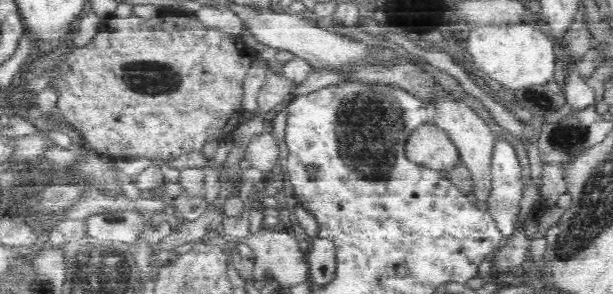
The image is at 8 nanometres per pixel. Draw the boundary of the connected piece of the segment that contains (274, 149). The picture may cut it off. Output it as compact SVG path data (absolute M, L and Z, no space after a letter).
M263 132L253 136L244 151L244 160L249 166L268 171L279 161L279 142L272 133Z

